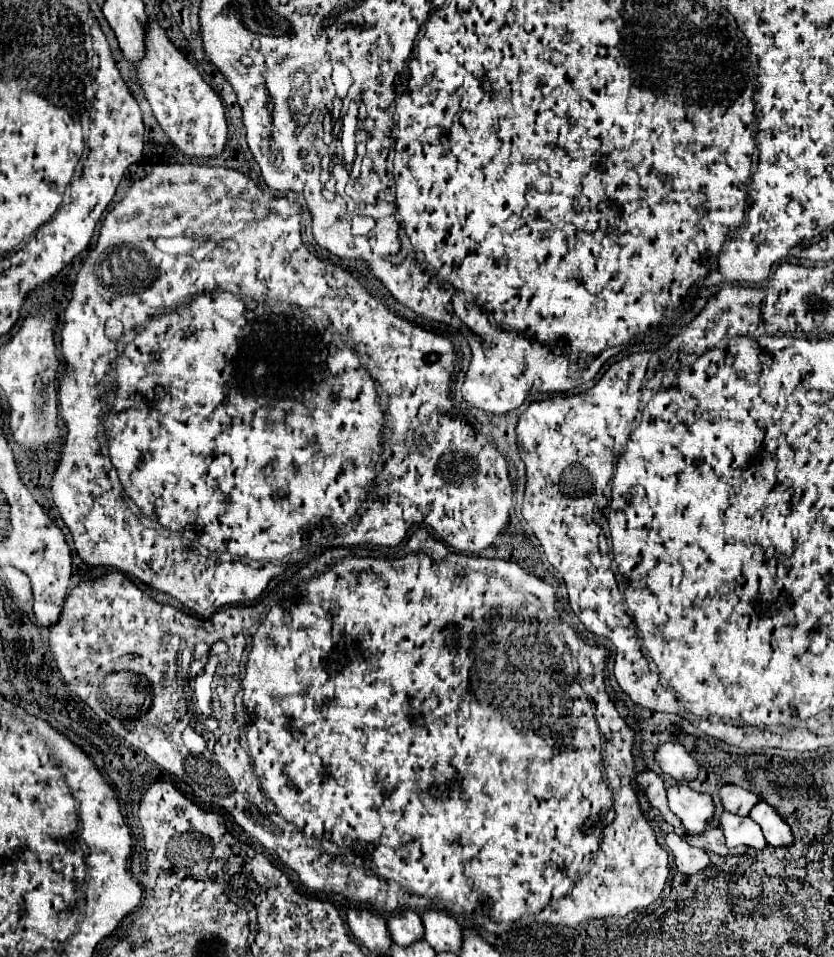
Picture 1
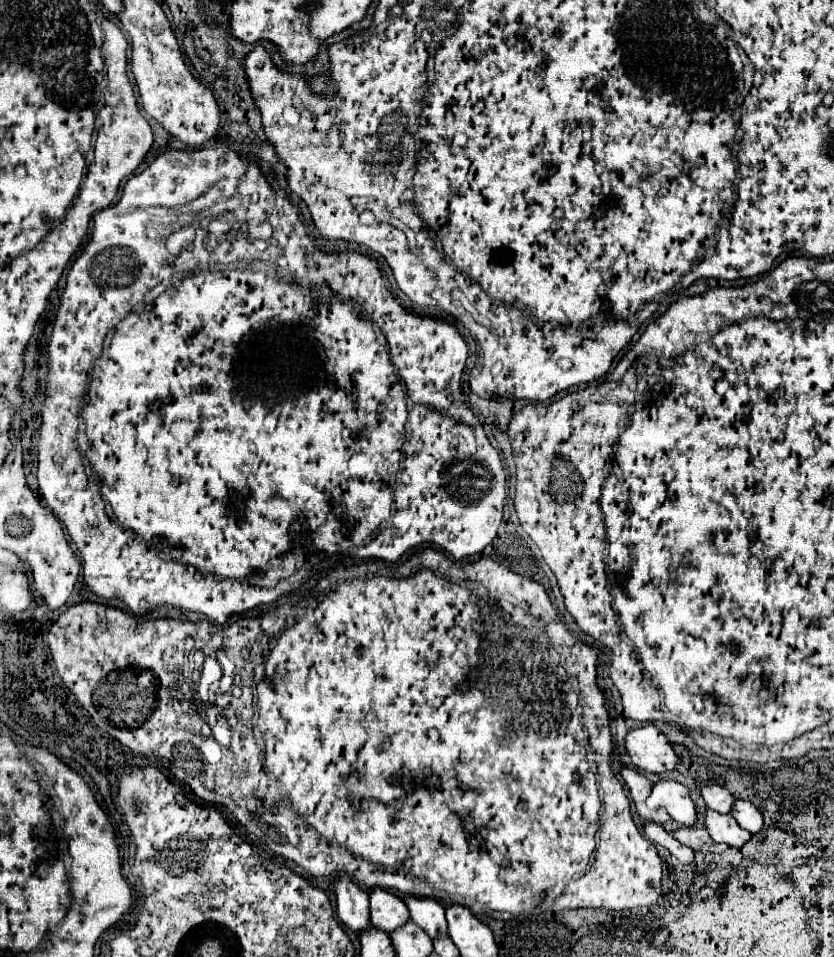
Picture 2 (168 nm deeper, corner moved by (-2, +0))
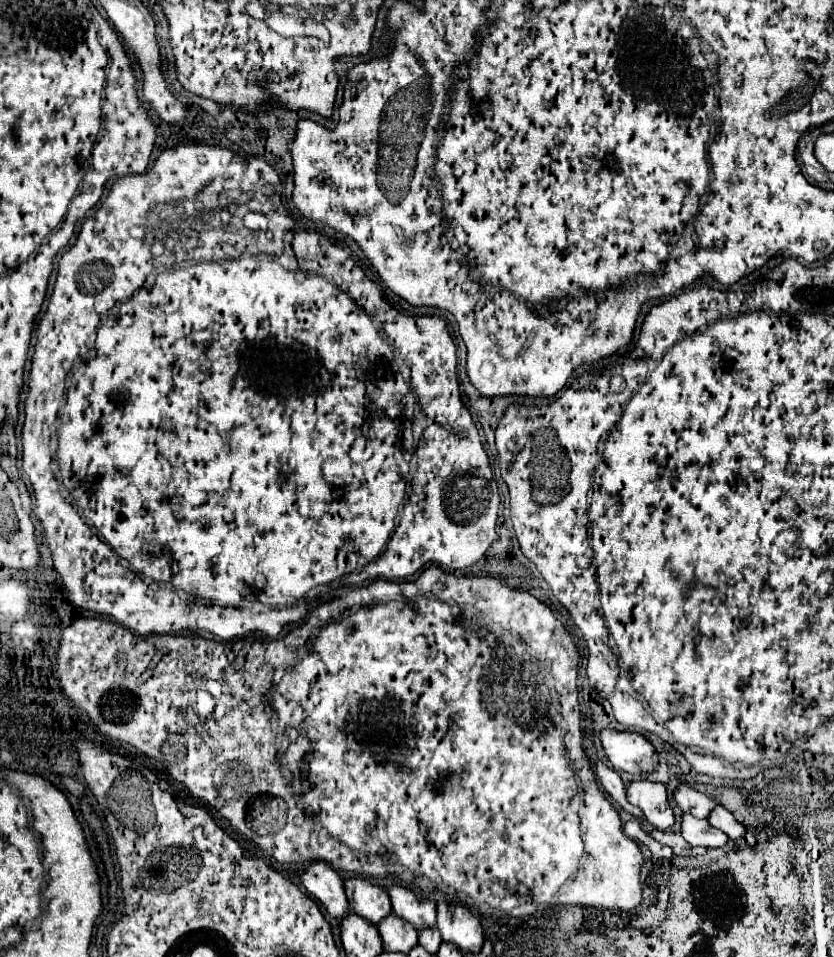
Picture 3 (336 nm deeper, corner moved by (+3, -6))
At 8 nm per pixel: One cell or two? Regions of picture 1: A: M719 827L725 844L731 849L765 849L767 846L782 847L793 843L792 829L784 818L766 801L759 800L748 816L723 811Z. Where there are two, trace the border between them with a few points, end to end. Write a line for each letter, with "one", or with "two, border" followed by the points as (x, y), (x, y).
A: two, border (748, 815), (761, 830), (768, 845)

